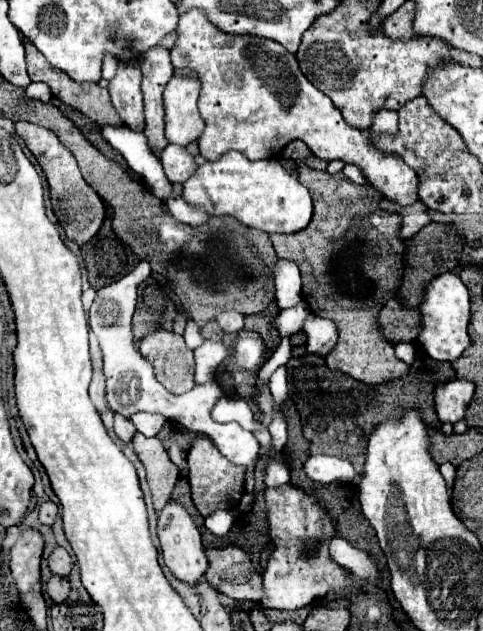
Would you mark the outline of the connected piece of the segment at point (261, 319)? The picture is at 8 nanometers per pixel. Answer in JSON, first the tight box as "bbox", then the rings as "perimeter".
{"bbox":[246,304,280,354],"perimeter":[[[270,304],[264,312],[260,314],[252,314],[252,316],[246,316],[246,330],[248,332],[256,332],[262,336],[264,344],[266,344],[266,354],[272,354],[276,350],[276,346],[280,344],[280,336],[276,332],[276,328],[272,326],[274,318],[278,316],[278,306],[276,304]]]}

